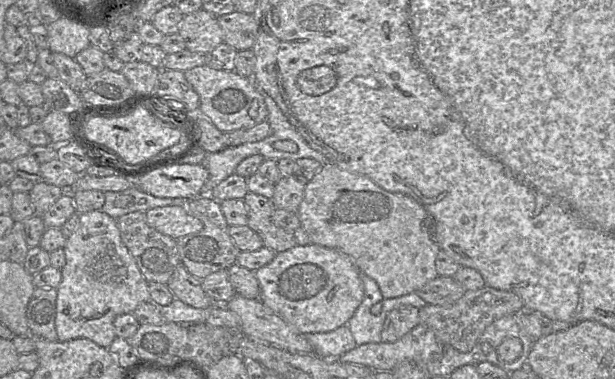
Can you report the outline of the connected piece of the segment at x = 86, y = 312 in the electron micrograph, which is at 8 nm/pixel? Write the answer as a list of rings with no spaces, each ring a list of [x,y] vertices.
[[[101,210],[79,215],[79,224],[64,246],[65,265],[61,268],[62,280],[57,287],[55,329],[59,342],[87,338],[97,345],[109,348],[116,336],[114,319],[123,313],[132,313],[138,304],[151,301],[148,282],[139,270],[135,259],[121,239],[116,219]]]

